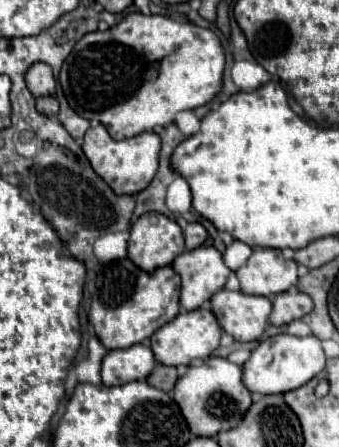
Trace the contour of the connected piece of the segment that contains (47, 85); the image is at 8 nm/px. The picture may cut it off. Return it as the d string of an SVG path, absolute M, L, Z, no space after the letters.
M48 63L32 65L26 73L26 83L34 97L54 95L54 91L56 91L56 79L54 79L52 67Z

